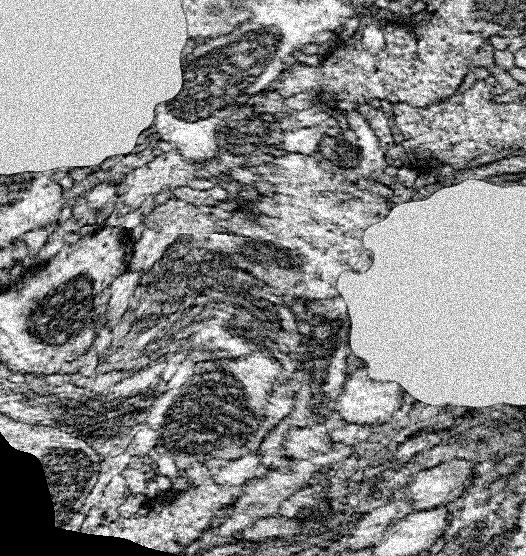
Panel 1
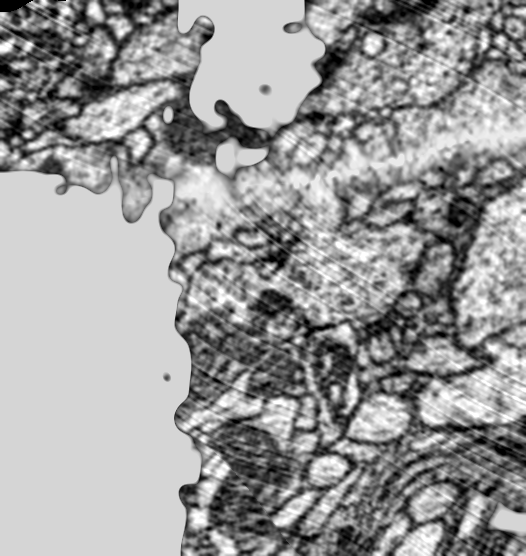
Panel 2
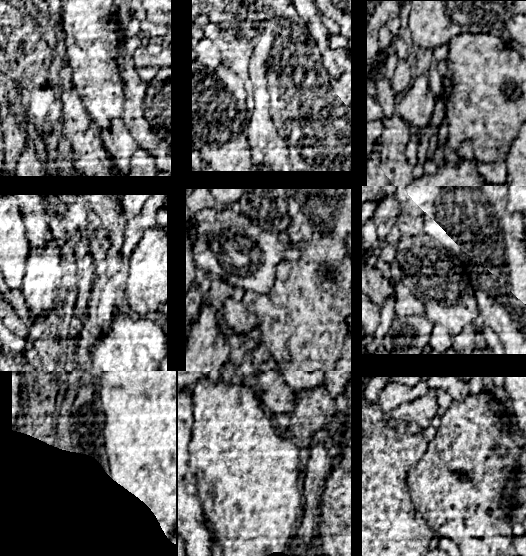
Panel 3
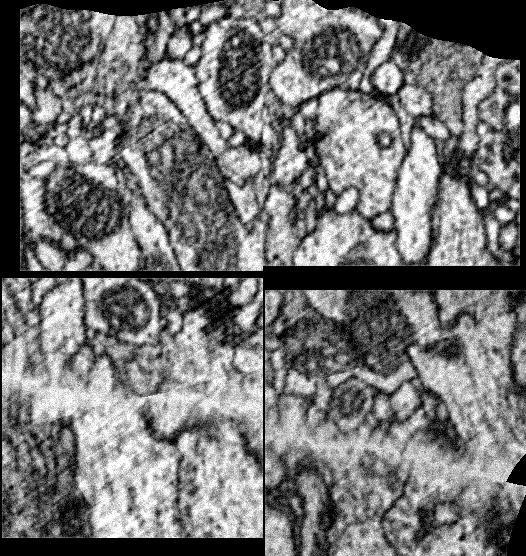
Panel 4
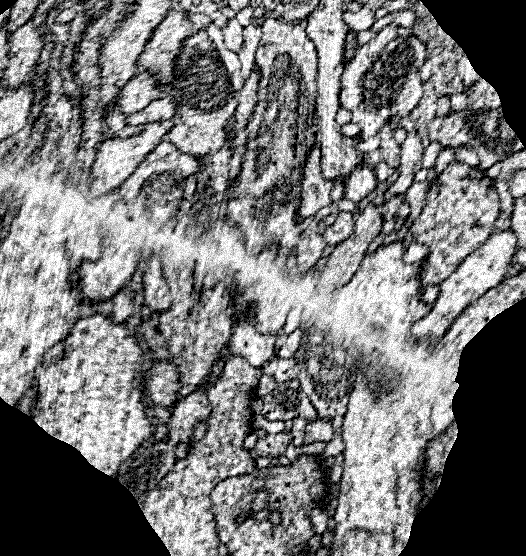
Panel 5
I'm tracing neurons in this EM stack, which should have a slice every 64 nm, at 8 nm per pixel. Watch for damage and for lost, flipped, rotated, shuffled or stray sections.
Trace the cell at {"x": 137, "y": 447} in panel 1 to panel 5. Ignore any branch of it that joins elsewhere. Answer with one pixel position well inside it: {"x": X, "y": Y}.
{"x": 233, "y": 36}

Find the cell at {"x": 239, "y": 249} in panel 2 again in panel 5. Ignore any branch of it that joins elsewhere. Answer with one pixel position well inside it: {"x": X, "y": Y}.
{"x": 342, "y": 227}

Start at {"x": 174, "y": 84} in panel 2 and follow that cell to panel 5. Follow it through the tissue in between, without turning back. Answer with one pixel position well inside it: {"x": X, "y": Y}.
{"x": 483, "y": 268}

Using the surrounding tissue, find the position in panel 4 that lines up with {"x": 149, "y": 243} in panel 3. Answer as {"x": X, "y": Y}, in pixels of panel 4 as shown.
{"x": 50, "y": 308}

